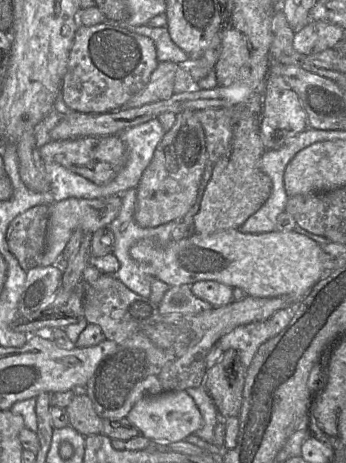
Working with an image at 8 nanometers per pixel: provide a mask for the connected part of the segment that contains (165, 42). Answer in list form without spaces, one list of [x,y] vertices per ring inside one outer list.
[[[139,25],[130,28],[137,34],[149,37],[153,41],[159,62],[171,61],[182,63],[190,61],[189,56],[173,42],[167,27]]]

